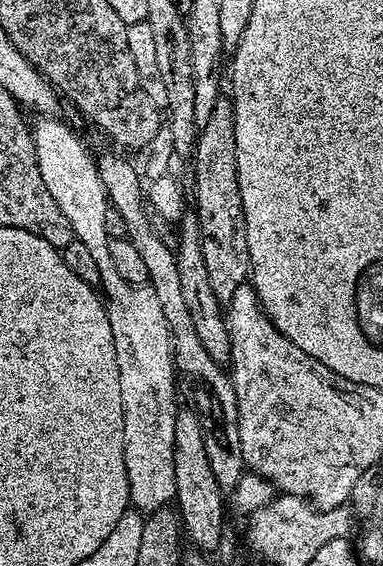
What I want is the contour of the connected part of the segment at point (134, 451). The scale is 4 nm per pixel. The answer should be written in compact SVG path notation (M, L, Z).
M35 117L32 122L30 135L34 141L36 164L40 168L40 180L44 180L44 188L56 200L56 208L64 212L68 224L72 224L72 232L76 241L88 248L89 255L96 262L99 270L101 297L106 304L108 325L112 327L112 340L116 344L116 368L120 372L120 400L124 412L124 468L128 472L130 485L130 500L133 509L139 512L159 510L162 506L174 502L176 492L176 464L174 463L174 441L176 440L176 416L180 403L174 399L174 382L176 371L174 368L174 349L170 343L170 329L168 320L164 320L164 311L160 308L160 299L156 292L140 286L129 286L116 273L112 265L112 256L108 256L108 244L112 237L111 231L106 231L106 210L108 214L108 199L106 189L100 180L98 165L90 158L81 140L60 122L57 117Z

